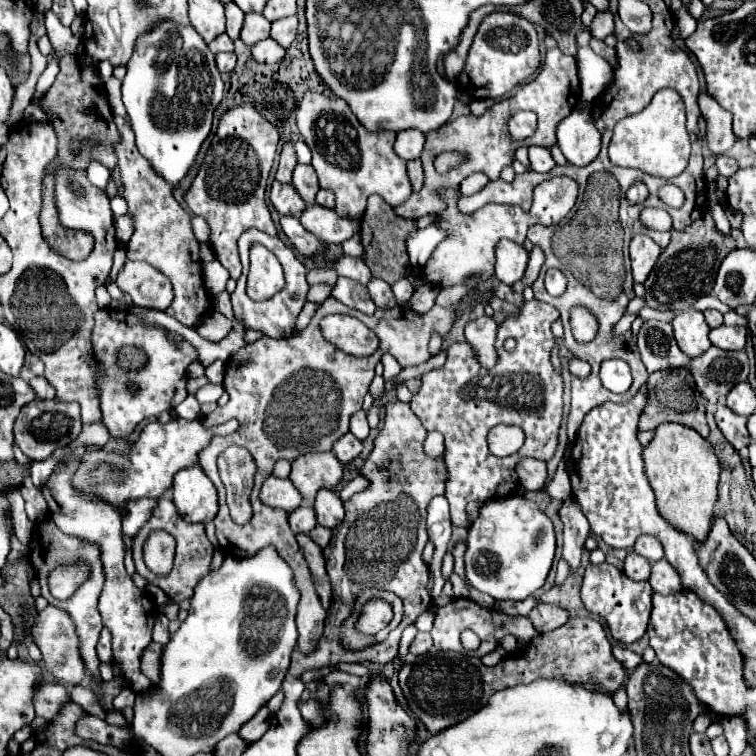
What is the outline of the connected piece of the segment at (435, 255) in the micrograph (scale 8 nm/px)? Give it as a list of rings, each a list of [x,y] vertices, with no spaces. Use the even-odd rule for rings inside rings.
[[[444,190],[442,192],[448,208],[446,212],[438,214],[440,216],[440,228],[448,230],[450,236],[440,242],[436,246],[436,250],[432,252],[428,264],[426,264],[426,278],[432,284],[438,284],[442,288],[446,286],[454,286],[454,284],[466,284],[468,288],[476,288],[476,284],[480,280],[486,280],[494,274],[494,246],[498,244],[498,240],[508,238],[514,240],[516,244],[522,244],[526,238],[526,232],[532,224],[532,218],[528,212],[524,212],[518,206],[508,206],[508,204],[488,204],[486,208],[480,208],[478,212],[464,216],[462,212],[456,210],[456,202],[460,192],[458,190]],[[474,274],[478,274],[478,278],[472,278]]]

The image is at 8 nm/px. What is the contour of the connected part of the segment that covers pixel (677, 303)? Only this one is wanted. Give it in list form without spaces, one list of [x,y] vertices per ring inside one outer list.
[[[702,214],[692,226],[682,232],[672,232],[670,244],[662,250],[656,266],[652,268],[648,280],[644,282],[646,288],[646,306],[656,310],[672,310],[682,308],[688,310],[700,298],[712,292],[716,280],[716,268],[726,258],[728,252],[736,248],[734,238],[724,236],[714,228],[714,220],[710,214]]]

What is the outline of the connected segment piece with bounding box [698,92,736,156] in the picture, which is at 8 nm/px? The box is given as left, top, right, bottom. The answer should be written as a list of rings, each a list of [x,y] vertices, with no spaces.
[[[700,92],[698,104],[700,104],[702,116],[708,122],[706,140],[708,140],[710,152],[714,156],[720,156],[720,154],[728,152],[734,146],[734,142],[736,142],[736,136],[732,132],[732,114],[728,110],[724,110],[722,106],[718,106],[710,98],[708,92]]]

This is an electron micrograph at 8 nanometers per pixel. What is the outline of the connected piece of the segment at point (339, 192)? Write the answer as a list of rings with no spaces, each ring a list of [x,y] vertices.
[[[316,92],[304,94],[296,114],[296,122],[304,142],[312,150],[312,166],[320,178],[320,188],[328,188],[334,192],[334,210],[342,218],[350,218],[354,222],[362,220],[366,198],[370,194],[380,194],[392,208],[410,198],[412,184],[406,174],[406,160],[402,160],[392,150],[392,144],[396,140],[394,132],[366,132],[366,128],[354,118],[354,114],[350,114],[346,102]]]

